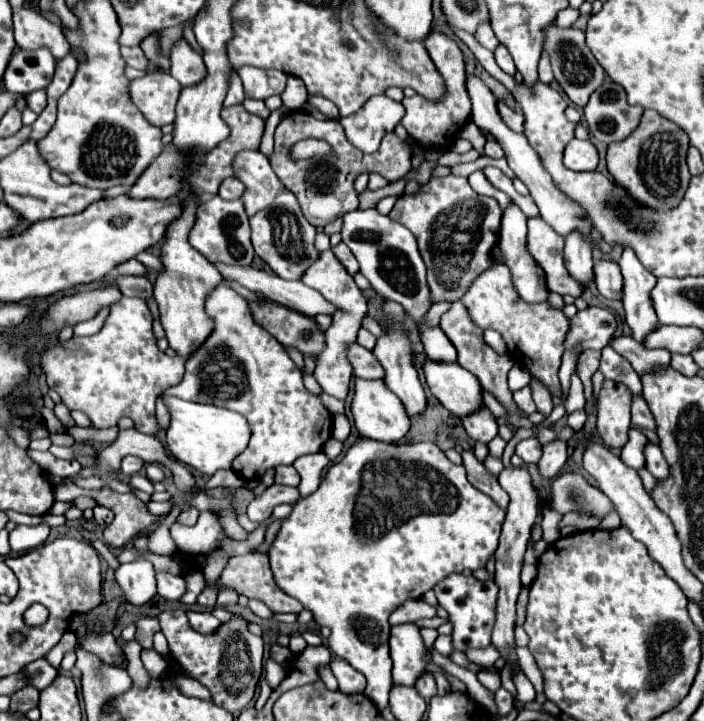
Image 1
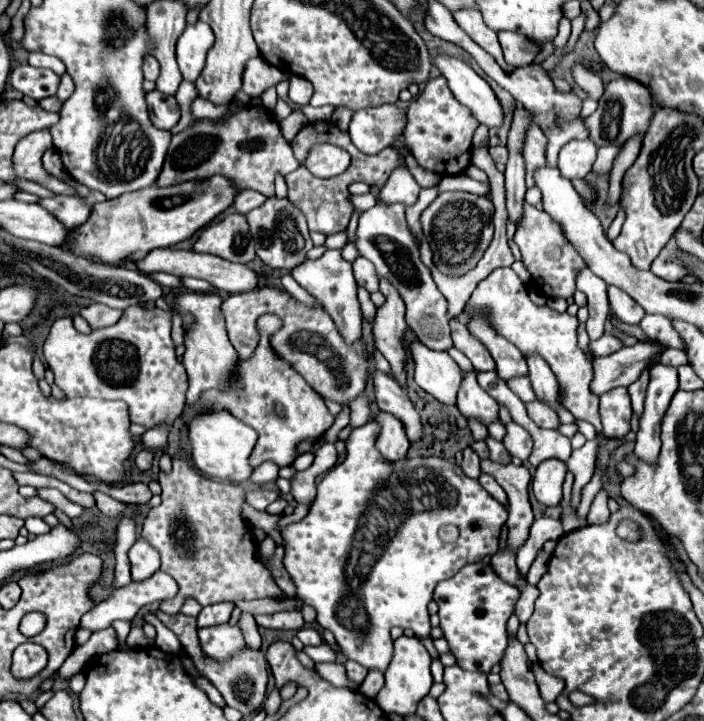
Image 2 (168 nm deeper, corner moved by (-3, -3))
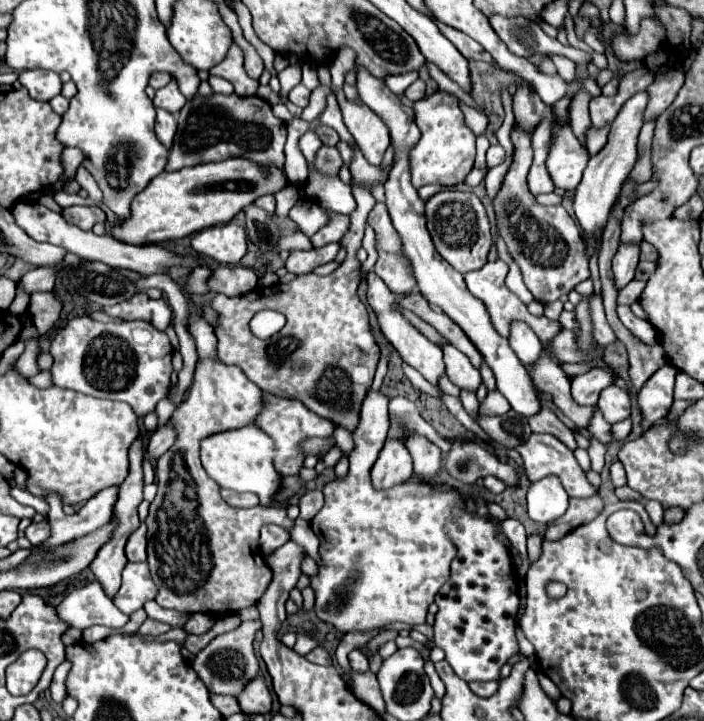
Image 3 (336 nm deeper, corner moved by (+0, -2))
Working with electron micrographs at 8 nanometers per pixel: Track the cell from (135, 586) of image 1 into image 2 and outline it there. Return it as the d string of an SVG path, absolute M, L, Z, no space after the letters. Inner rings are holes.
M142 536L134 542L128 552L132 566L132 580L146 580L160 568L160 554Z

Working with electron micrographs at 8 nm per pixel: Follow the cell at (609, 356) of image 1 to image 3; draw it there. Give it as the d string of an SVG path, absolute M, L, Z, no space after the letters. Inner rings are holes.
M591 367L587 373L577 375L571 381L571 395L579 405L595 405L601 389L613 385L617 379L611 367Z

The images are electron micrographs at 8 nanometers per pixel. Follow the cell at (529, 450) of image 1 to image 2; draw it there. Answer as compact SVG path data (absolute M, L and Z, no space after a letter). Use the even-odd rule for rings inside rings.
M508 422L506 424L506 436L504 436L502 444L506 446L506 450L512 456L520 458L522 462L526 462L530 452L532 452L532 438L530 438L530 434L522 426L518 426L516 422Z

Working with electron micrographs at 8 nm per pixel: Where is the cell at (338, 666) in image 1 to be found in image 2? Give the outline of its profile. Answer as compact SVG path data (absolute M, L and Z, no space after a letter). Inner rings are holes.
M348 660L346 662L346 672L348 672L348 676L352 678L352 680L356 680L356 682L362 682L364 678L366 678L366 668L362 666L362 664L358 664L358 662L354 662L354 660Z

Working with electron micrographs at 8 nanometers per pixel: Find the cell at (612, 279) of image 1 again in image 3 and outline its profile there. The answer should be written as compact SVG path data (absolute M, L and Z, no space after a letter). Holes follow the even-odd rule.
M619 305L619 307L617 307L617 313L619 313L621 323L623 323L635 337L639 337L639 339L641 339L643 343L647 343L647 345L657 343L657 331L655 331L655 327L653 327L649 321L643 321L643 319L635 317L629 305Z

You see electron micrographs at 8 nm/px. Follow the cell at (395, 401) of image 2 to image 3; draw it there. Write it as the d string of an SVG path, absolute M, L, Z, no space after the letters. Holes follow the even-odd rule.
M413 435L413 439L405 439L405 447L413 457L415 473L423 479L433 479L441 469L441 451L437 445L421 439L421 435Z

